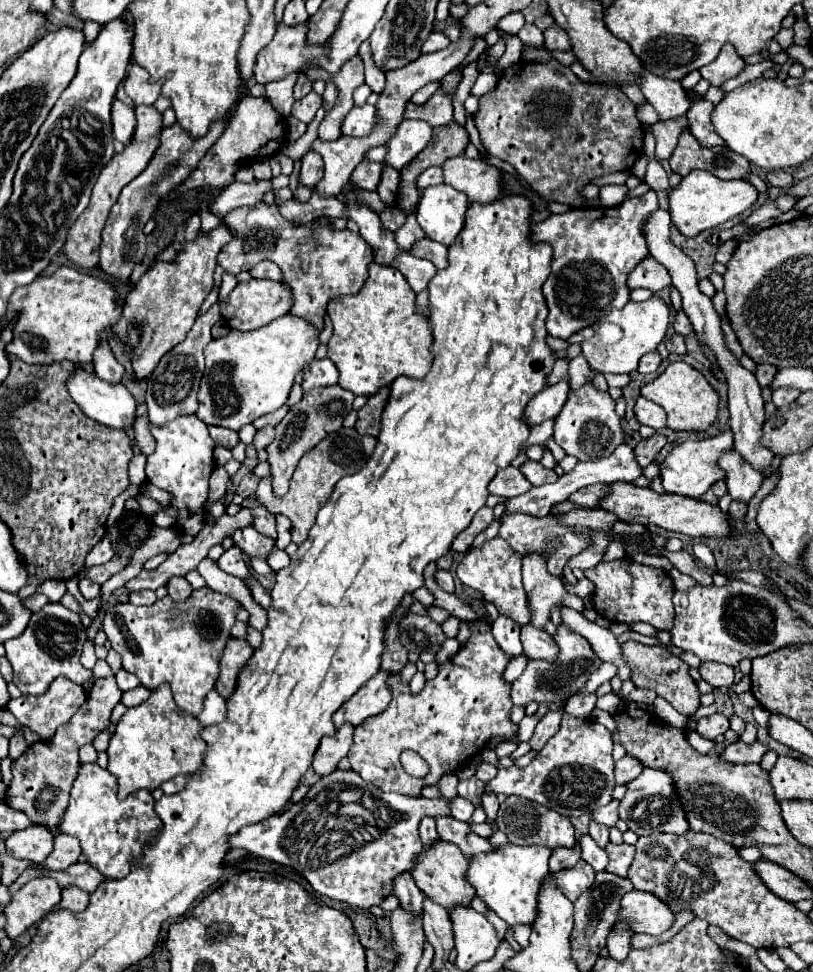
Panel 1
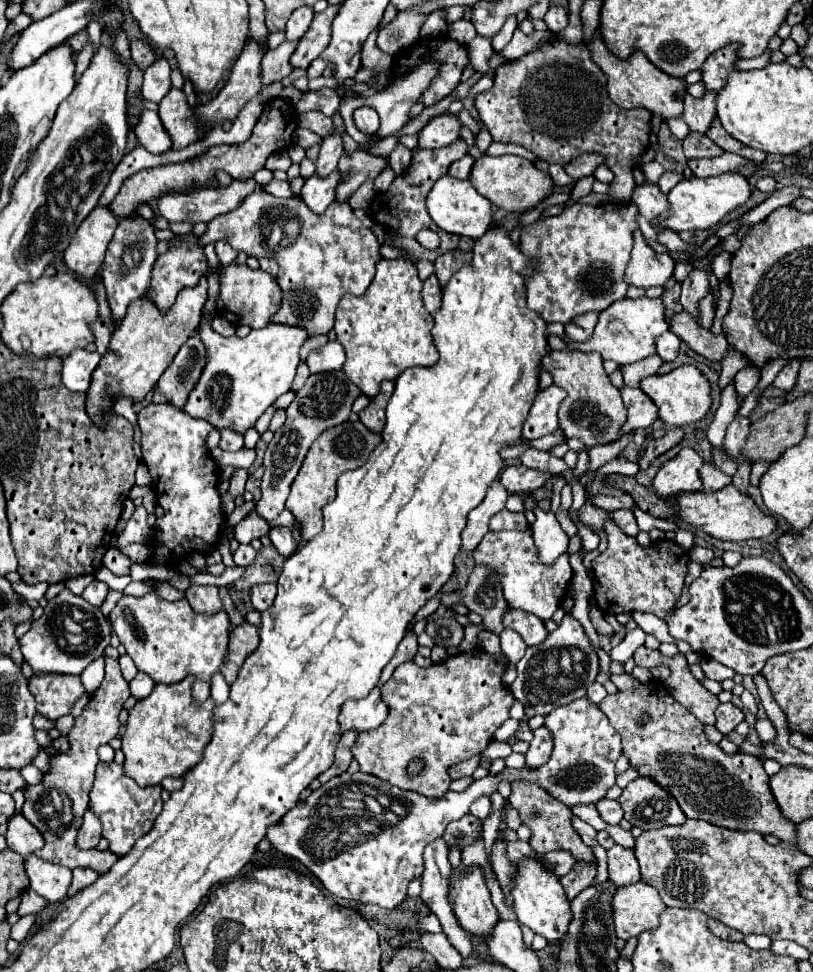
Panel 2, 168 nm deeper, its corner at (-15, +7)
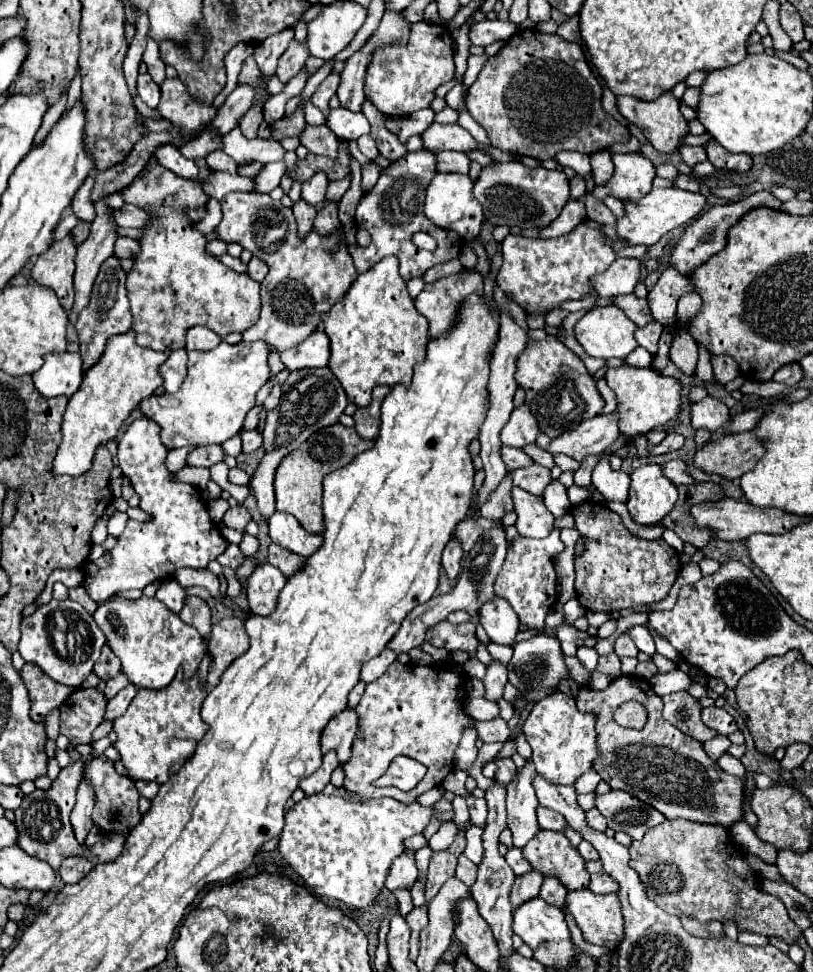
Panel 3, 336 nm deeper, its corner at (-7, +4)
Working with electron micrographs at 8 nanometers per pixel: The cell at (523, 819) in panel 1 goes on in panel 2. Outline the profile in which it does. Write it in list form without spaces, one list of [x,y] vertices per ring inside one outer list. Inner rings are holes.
[[[511,783],[511,787],[513,787],[513,793],[509,797],[509,803],[519,811],[521,823],[531,829],[529,843],[535,853],[543,855],[547,851],[565,849],[565,851],[571,851],[575,859],[593,861],[593,851],[579,839],[579,833],[571,825],[573,813],[569,807],[563,807],[563,803],[559,803],[557,799],[551,799],[551,795],[547,795],[541,787],[535,787],[531,783]]]

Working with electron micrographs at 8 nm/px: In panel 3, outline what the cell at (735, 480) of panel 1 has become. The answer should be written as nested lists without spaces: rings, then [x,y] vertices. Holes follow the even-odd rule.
[[[707,396],[701,402],[691,404],[691,424],[693,424],[693,428],[707,428],[711,432],[717,432],[727,422],[729,422],[729,410],[723,402]]]

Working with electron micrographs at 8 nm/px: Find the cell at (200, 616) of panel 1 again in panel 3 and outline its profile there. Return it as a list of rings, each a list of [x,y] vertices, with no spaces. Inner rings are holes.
[[[115,596],[99,604],[93,618],[105,632],[107,646],[121,660],[123,674],[137,688],[165,688],[175,678],[179,668],[183,668],[183,674],[191,678],[207,652],[205,640],[199,632],[183,624],[177,614],[165,610],[165,606],[155,598],[141,596],[139,600],[127,600]]]

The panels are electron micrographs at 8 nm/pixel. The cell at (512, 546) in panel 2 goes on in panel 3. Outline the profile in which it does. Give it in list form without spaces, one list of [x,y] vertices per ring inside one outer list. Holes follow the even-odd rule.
[[[553,530],[543,540],[521,538],[517,536],[505,556],[505,562],[495,578],[495,594],[505,598],[519,616],[519,622],[527,630],[535,630],[537,634],[545,628],[545,616],[557,602],[557,576],[555,576],[555,558],[563,552],[565,546],[559,538],[559,530]]]

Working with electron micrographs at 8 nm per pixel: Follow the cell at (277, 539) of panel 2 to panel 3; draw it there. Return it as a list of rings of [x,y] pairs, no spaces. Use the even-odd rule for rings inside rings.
[[[271,544],[269,546],[269,556],[267,556],[267,562],[273,564],[275,568],[279,568],[287,578],[291,578],[295,572],[299,572],[305,564],[305,558],[299,556],[299,554],[293,554],[277,544]]]

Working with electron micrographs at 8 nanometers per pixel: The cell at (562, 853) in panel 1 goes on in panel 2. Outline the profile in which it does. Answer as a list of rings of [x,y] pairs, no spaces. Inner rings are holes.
[[[563,849],[549,851],[549,853],[545,855],[545,861],[547,861],[547,865],[549,865],[549,867],[559,875],[559,877],[567,875],[567,873],[573,869],[573,865],[577,863],[577,861],[575,861],[575,857],[573,857],[571,853],[563,851]]]

